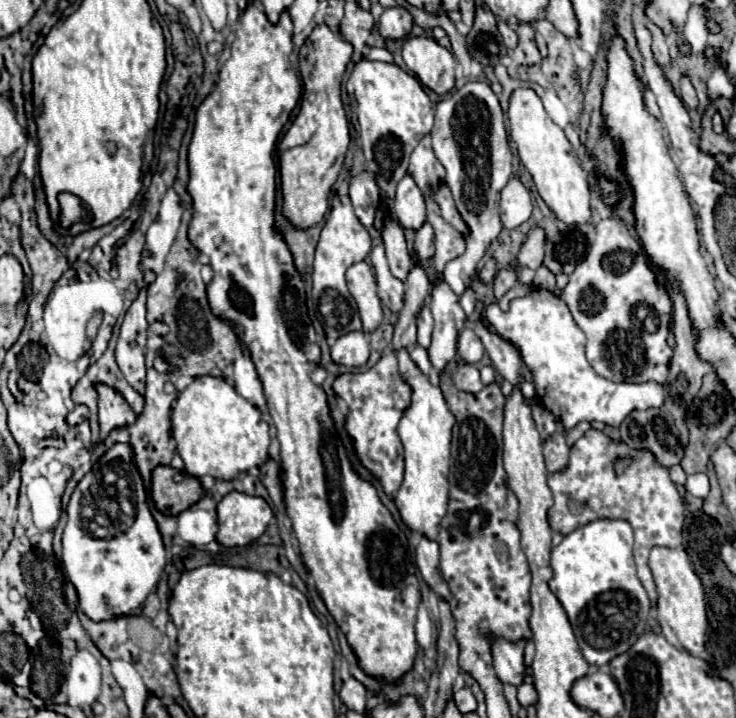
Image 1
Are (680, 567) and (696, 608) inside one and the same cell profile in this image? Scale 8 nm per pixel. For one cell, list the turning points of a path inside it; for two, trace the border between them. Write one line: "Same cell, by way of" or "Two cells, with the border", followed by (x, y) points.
Same cell, by way of (693, 588)

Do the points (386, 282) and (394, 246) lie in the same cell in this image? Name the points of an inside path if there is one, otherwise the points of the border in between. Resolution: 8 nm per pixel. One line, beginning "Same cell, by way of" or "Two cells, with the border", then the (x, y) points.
Two cells, with the border (382, 244), (385, 247), (386, 257), (388, 260), (388, 265), (391, 274), (393, 274), (395, 278), (398, 278), (399, 280), (405, 282)

